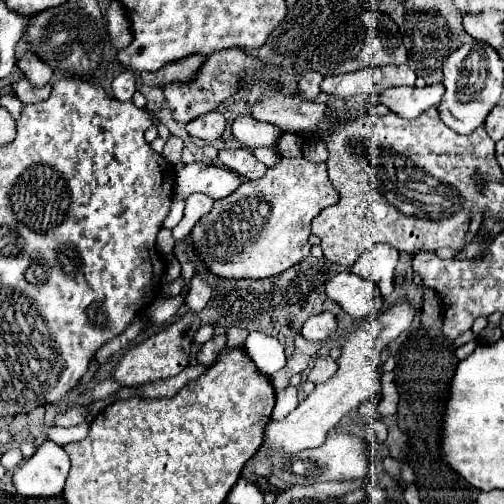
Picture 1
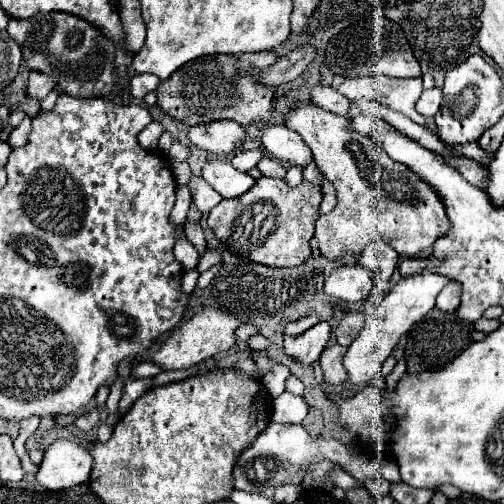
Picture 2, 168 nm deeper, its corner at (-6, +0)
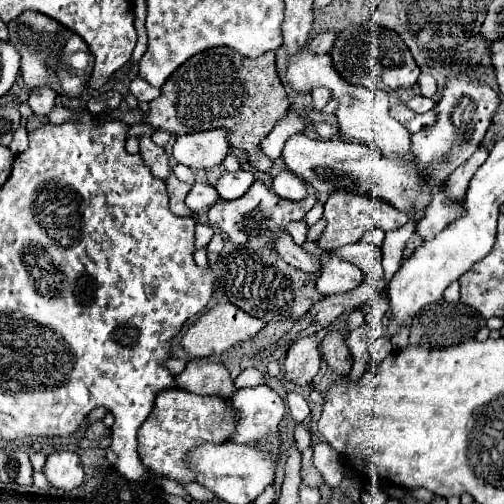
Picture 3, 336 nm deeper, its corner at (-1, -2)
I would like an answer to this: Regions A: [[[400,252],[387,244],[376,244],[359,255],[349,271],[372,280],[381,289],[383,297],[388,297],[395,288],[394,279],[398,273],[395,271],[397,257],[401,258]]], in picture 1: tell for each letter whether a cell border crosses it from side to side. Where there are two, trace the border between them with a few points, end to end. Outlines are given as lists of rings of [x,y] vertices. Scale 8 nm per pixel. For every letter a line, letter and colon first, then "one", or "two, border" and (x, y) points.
A: one

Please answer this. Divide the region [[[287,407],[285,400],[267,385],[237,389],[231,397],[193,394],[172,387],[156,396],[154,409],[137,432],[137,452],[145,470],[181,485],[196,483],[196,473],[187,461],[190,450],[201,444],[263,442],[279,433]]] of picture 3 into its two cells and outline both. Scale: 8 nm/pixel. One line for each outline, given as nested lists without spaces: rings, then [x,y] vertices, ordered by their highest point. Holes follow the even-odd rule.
[[[260,385],[237,389],[231,397],[227,397],[227,400],[231,402],[231,406],[238,416],[236,429],[229,442],[237,444],[252,441],[263,442],[273,434],[279,433],[281,421],[287,413],[287,407],[285,400],[272,388]]]
[[[172,387],[156,396],[154,409],[137,432],[137,452],[145,470],[156,477],[176,480],[181,485],[196,483],[196,473],[187,461],[190,450],[201,444],[224,444],[230,441],[238,423],[231,402],[215,395],[193,394]]]

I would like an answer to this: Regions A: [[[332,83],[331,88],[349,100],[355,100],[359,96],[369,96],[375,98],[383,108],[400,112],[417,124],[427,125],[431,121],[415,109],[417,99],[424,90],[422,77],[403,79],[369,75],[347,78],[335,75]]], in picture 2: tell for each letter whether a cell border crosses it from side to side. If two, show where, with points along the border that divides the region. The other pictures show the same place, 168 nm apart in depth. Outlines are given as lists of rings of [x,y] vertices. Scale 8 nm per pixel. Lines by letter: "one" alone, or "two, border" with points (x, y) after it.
A: one

